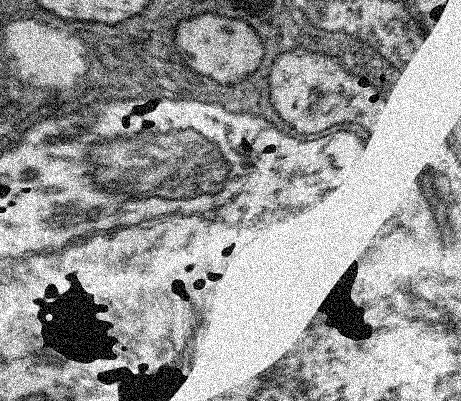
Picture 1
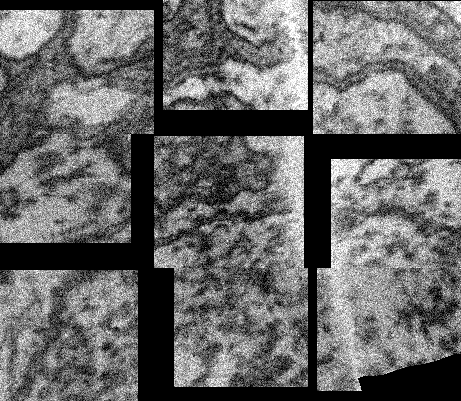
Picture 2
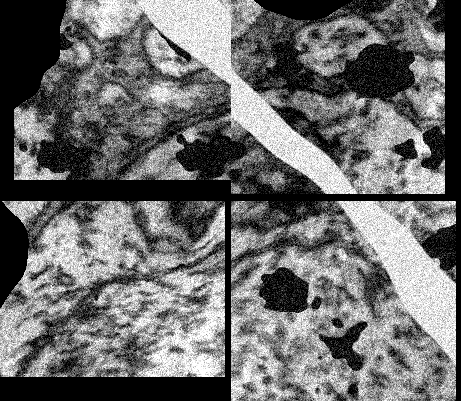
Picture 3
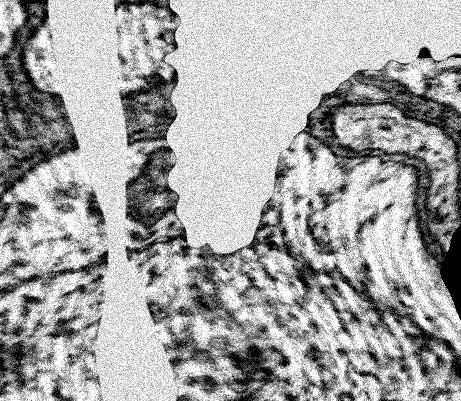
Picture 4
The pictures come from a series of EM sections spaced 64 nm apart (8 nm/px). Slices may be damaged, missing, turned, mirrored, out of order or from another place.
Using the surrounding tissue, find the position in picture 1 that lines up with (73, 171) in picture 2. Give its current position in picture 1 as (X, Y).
(36, 187)

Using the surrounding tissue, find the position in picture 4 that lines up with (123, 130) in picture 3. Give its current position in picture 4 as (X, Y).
(8, 142)

